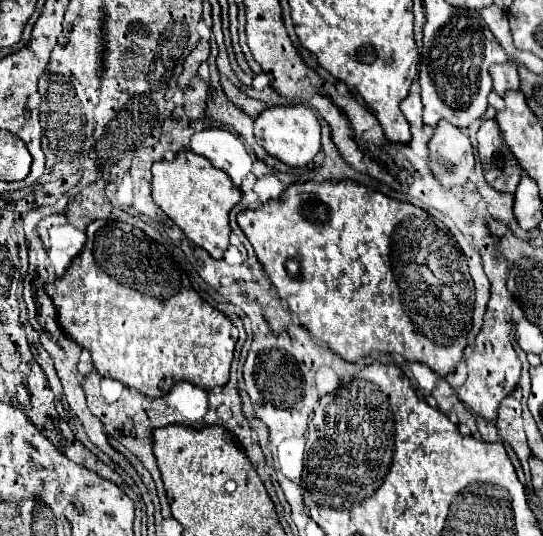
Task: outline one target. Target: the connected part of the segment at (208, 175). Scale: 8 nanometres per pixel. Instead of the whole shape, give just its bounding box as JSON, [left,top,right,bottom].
[153,150,241,258]

